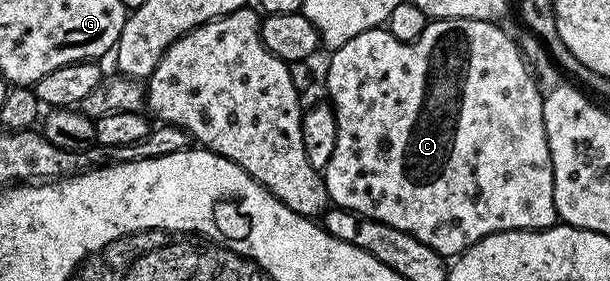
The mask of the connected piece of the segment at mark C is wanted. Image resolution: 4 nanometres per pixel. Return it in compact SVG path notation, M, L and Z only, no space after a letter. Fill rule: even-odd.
M431 20L416 40L401 42L393 38L386 27L380 26L357 34L357 38L330 53L326 99L335 109L337 146L333 146L333 158L329 158L322 173L328 201L334 207L353 212L356 216L385 222L385 226L393 226L393 230L401 230L417 238L417 242L425 242L425 246L437 250L437 254L444 258L458 258L477 242L498 232L540 232L542 228L555 227L559 215L553 202L553 162L545 134L544 93L539 92L540 85L528 61L527 64L523 61L518 46L501 29L499 24L476 20Z

